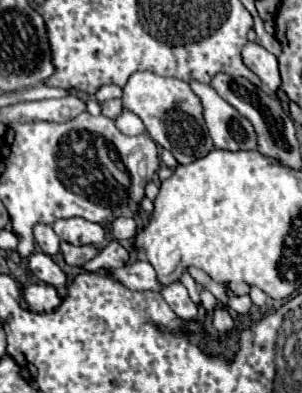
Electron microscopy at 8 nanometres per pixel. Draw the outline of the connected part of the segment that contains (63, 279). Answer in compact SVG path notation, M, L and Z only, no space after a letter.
M35 251L35 253L29 257L29 269L33 271L33 275L35 275L39 281L55 287L55 291L57 291L57 295L59 295L61 299L67 295L69 277L67 277L65 271L61 271L61 269L55 265L55 261L53 261L49 255L45 255L45 253L41 253L41 251Z

